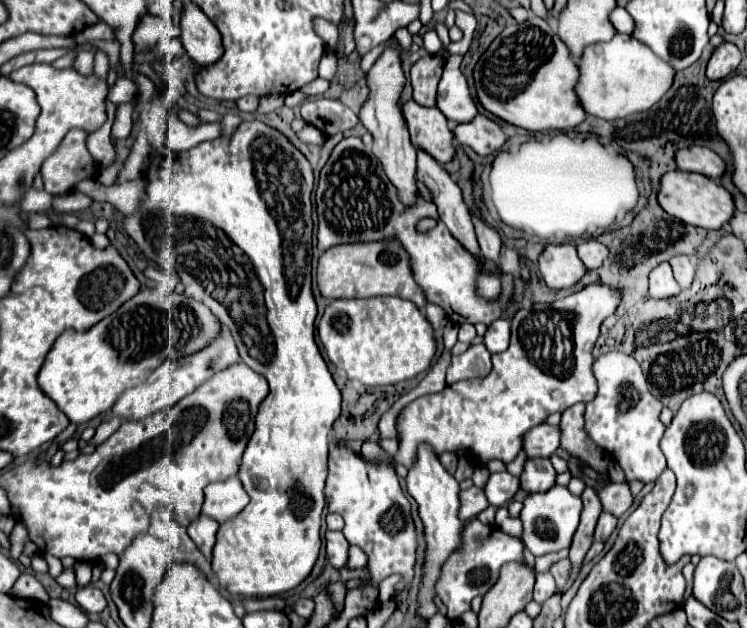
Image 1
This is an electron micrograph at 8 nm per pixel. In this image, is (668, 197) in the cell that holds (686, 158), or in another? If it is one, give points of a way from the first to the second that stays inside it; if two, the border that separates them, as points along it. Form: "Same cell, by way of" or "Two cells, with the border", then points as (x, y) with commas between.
Two cells, with the border (678, 169), (684, 170), (685, 172), (703, 174), (703, 176), (708, 176), (709, 178), (718, 181)

